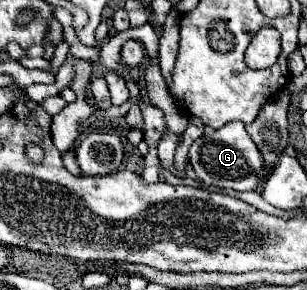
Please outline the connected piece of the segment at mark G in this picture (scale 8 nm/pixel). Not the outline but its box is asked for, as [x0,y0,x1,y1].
[188,121,266,191]

